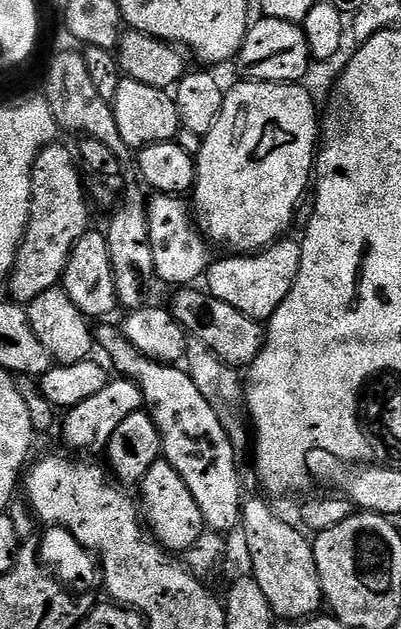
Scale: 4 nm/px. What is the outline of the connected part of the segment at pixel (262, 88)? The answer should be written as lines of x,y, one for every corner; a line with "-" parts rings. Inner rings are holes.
247,80
237,81
237,86
233,90
229,89
224,96
222,112
210,128
210,132
203,135
204,143
202,152
195,158
196,160
196,188
194,199
194,214
198,219
199,229
209,243
217,242
220,246
229,246
232,252
257,252
265,247
271,246
273,242
283,239
288,229
292,226
292,221
296,218
296,205
304,198
304,193
309,193
310,183
314,178
314,159
318,153
318,110
316,114
316,102
312,99
312,94
307,90
307,85
293,84
290,82
249,82

